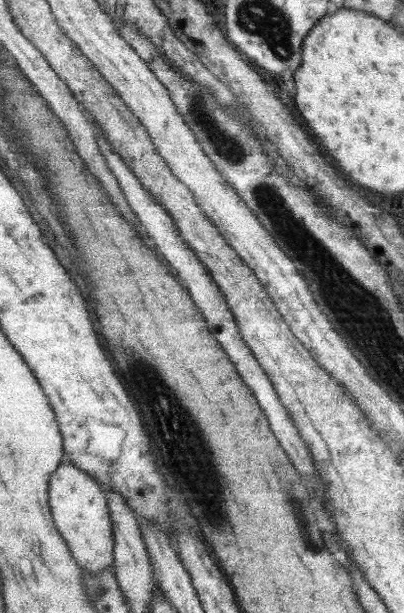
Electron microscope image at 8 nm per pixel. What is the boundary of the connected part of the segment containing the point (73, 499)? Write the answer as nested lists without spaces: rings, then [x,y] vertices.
[[[62,465],[50,477],[48,487],[50,511],[61,535],[71,547],[71,552],[90,573],[100,573],[115,565],[115,522],[108,507],[108,496],[91,474],[74,465]]]

